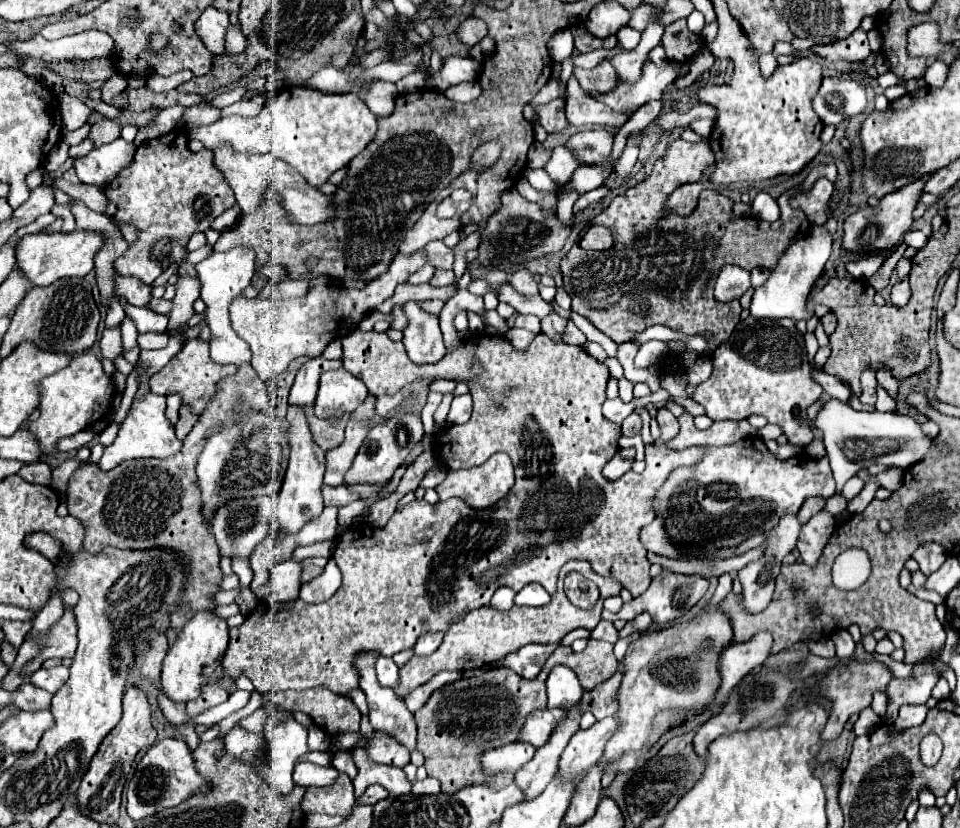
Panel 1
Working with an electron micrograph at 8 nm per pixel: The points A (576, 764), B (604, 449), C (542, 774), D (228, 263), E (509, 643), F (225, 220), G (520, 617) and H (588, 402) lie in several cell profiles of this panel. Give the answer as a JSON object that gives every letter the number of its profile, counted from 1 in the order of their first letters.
{"A":1,"B":2,"C":3,"D":4,"E":5,"F":6,"G":5,"H":2}

